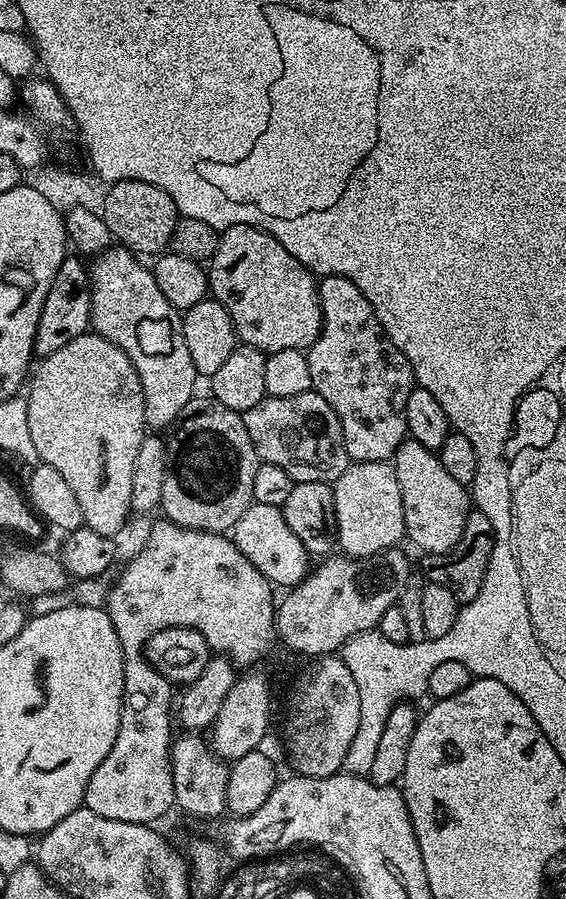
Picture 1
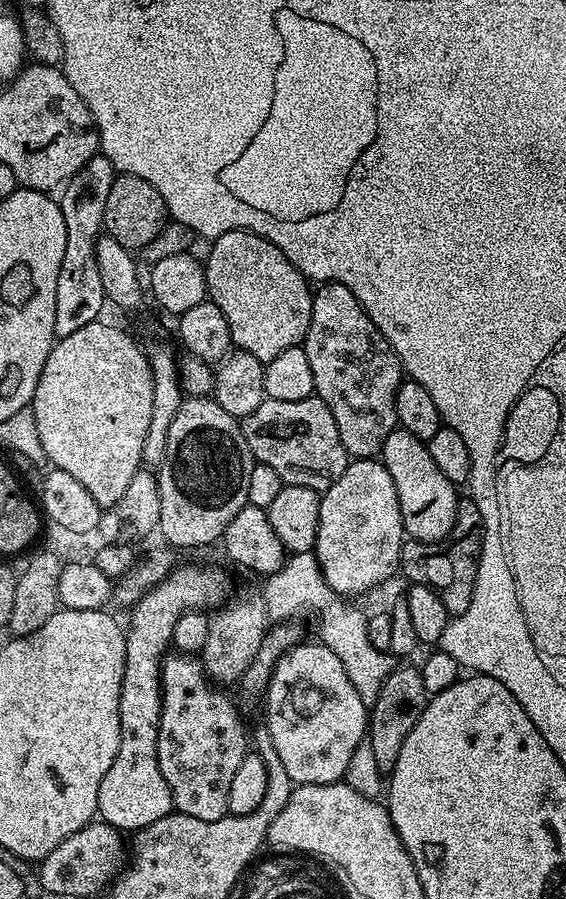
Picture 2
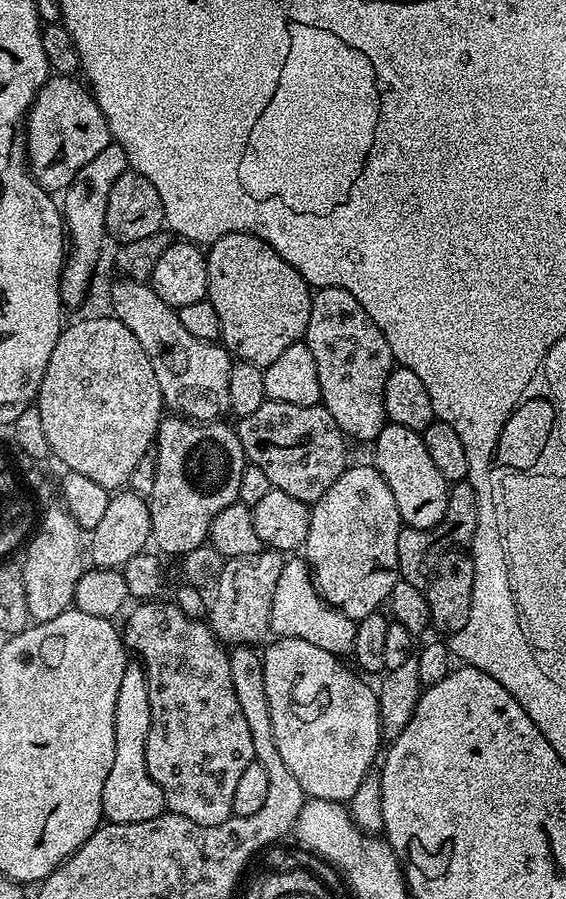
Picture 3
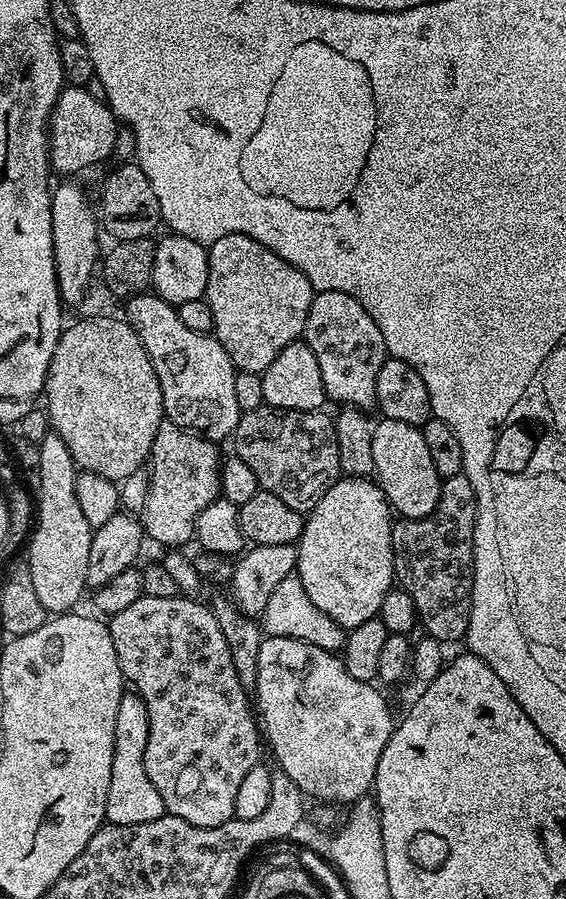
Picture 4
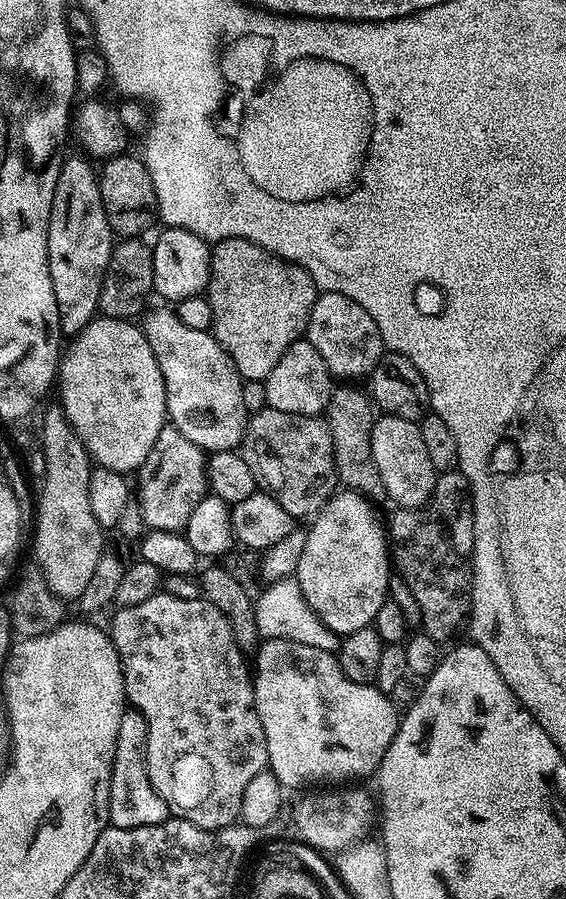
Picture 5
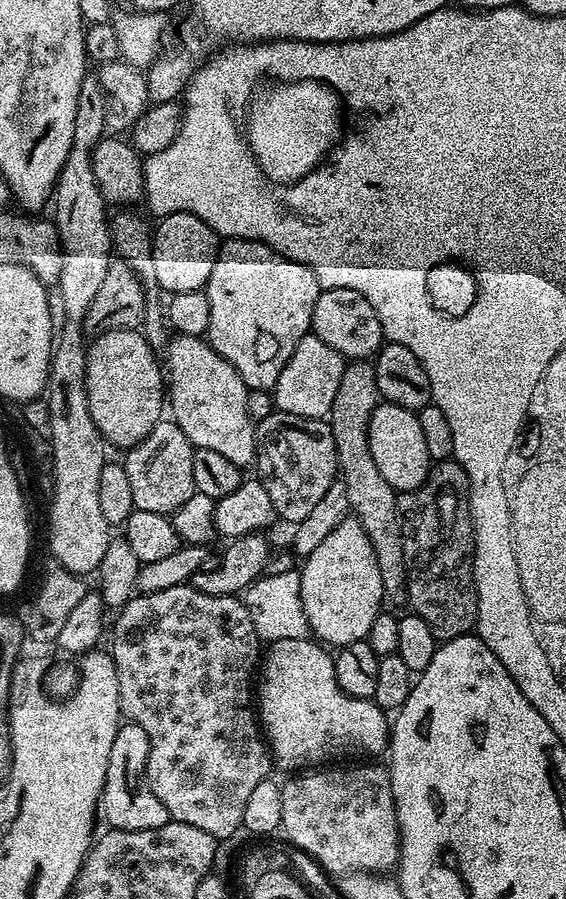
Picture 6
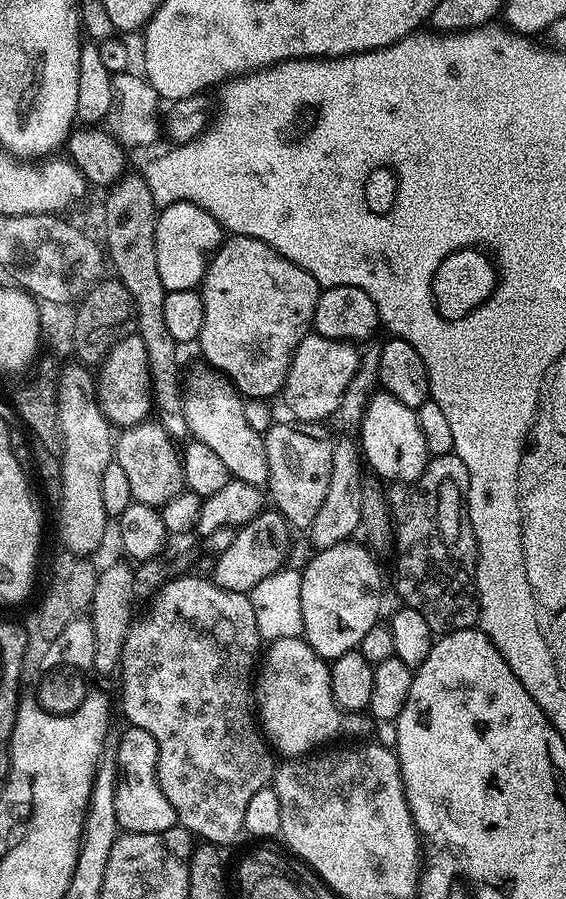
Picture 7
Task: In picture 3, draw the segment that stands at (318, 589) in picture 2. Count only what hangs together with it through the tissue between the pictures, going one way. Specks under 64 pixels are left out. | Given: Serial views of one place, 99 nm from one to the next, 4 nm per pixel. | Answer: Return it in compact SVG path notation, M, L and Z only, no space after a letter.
M296 558L285 559L282 575L278 577L278 586L274 589L274 606L270 606L268 623L271 635L276 638L282 636L302 638L302 642L310 642L321 650L330 650L330 654L341 658L347 657L354 646L356 621L320 597L312 582L307 560L292 559Z

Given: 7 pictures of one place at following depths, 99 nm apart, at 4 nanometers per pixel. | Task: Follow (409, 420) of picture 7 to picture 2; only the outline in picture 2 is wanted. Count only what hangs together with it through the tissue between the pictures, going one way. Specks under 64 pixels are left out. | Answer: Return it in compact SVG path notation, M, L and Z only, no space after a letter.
M397 426L386 438L382 449L382 462L390 470L394 490L398 490L398 506L402 510L402 522L407 539L422 542L445 540L456 521L458 503L457 485L442 475L442 470L430 458L427 443L405 428Z

